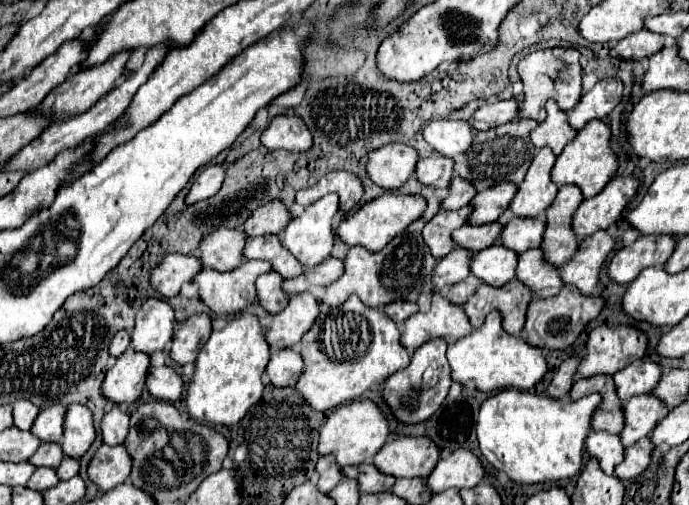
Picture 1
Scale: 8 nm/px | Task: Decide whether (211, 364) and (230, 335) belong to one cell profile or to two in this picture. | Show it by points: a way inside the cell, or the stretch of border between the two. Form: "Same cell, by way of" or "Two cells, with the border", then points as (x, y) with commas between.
Same cell, by way of (222, 350)

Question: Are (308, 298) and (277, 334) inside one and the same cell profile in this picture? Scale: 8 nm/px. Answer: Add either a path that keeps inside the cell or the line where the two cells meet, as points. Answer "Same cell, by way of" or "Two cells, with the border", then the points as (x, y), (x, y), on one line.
Same cell, by way of (294, 317)

